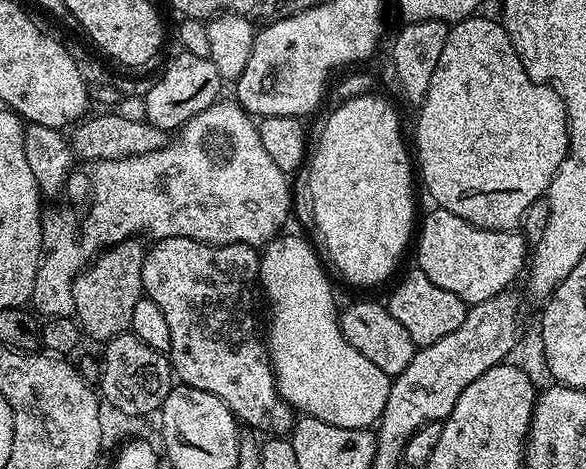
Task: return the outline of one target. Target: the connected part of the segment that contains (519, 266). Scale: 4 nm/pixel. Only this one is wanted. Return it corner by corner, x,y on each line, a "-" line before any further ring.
435,207
433,211
423,220
421,217
416,232
416,268
432,278
440,290
448,290
468,306
473,306
507,291
510,283
518,275
523,275
528,264
528,241
521,231
497,232
477,228
475,224
469,224
464,218
443,208

